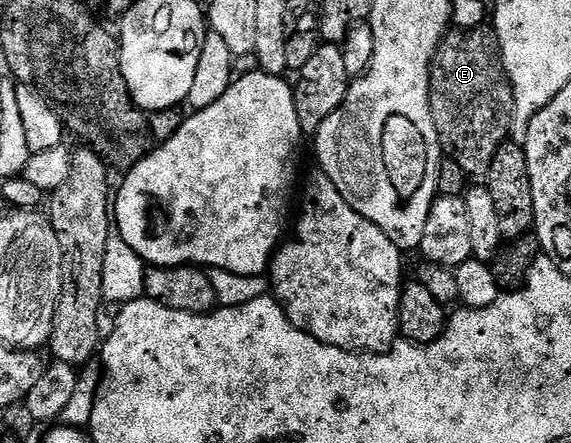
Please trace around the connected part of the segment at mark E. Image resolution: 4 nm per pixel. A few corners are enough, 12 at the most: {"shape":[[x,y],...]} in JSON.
{"shape":[[487,27],[449,31],[432,59],[443,155],[487,177],[514,98]]}

